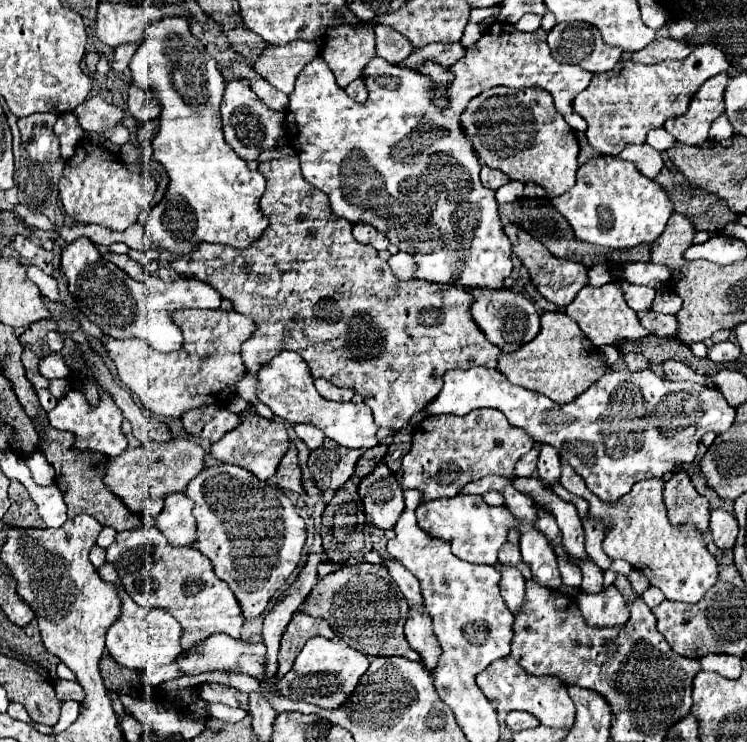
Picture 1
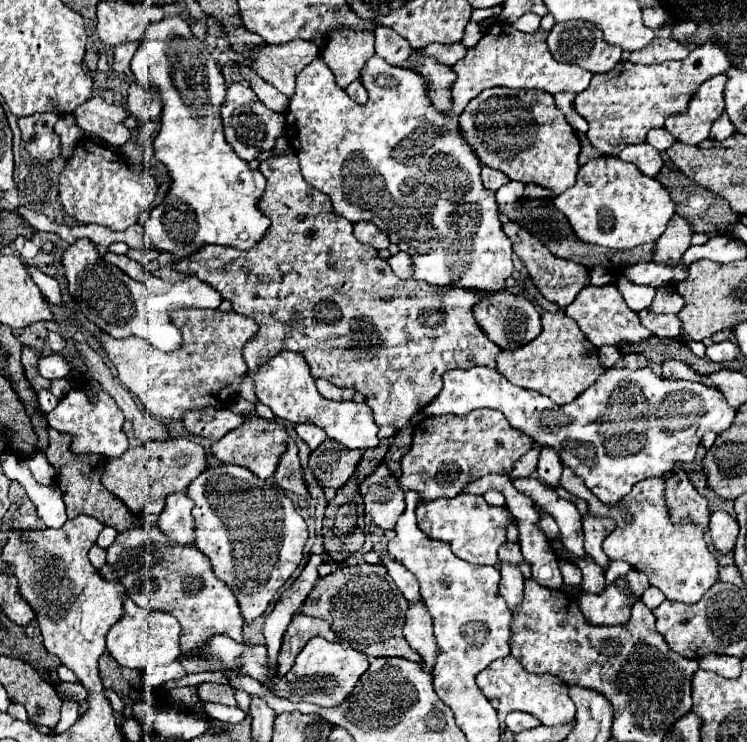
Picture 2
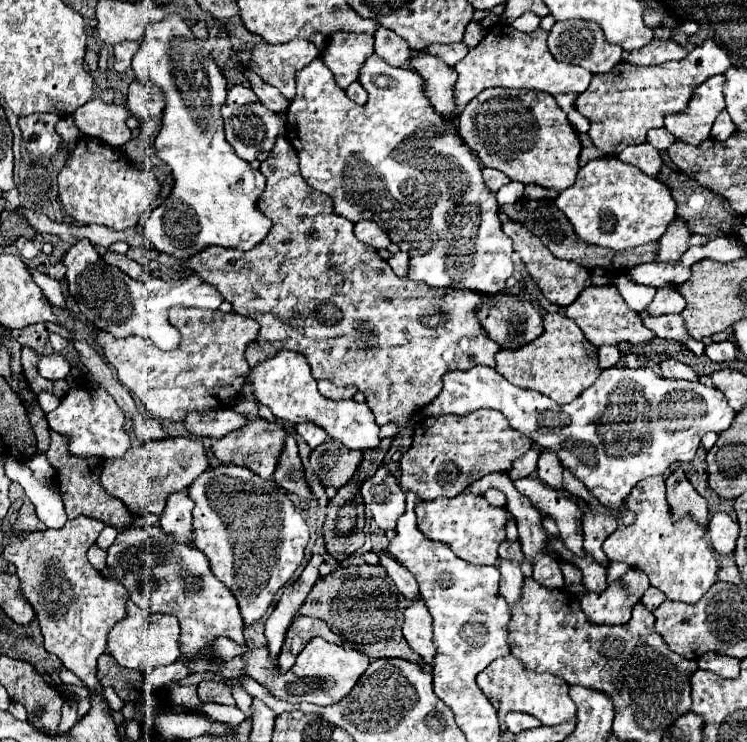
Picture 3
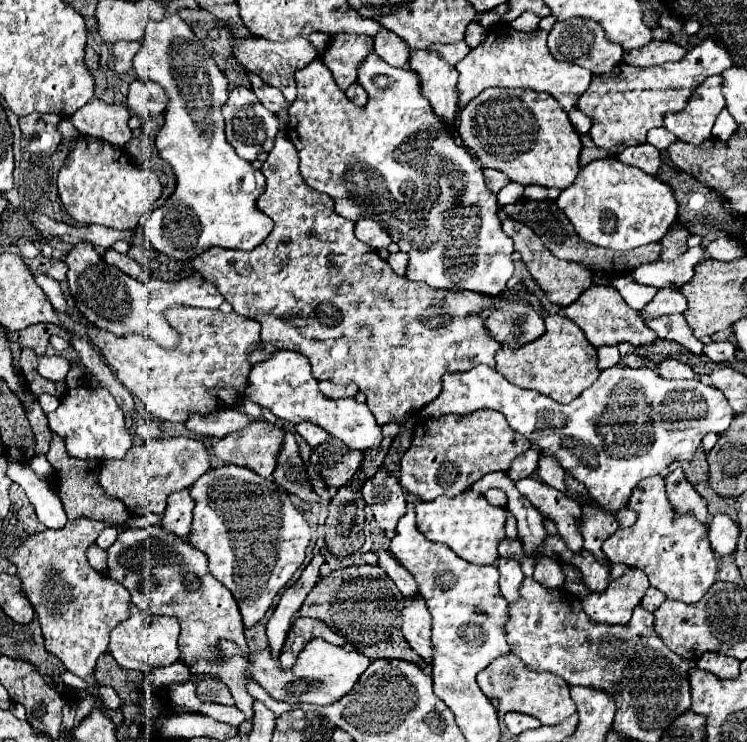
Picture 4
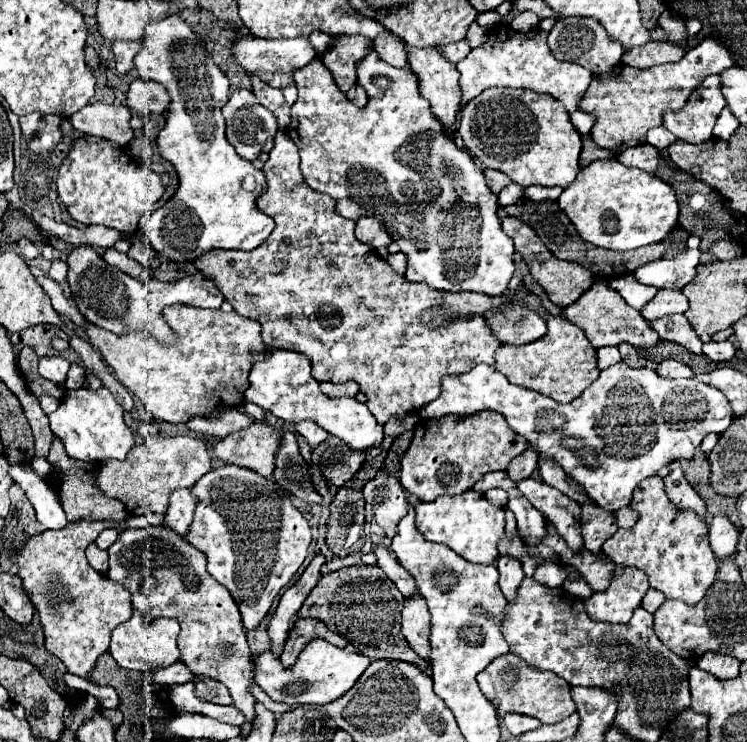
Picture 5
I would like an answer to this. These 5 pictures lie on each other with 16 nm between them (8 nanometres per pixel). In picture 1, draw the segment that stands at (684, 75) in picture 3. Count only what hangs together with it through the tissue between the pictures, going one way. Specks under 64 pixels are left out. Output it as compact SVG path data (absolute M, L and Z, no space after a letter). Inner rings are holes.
M710 42L692 50L690 56L684 60L668 60L654 66L636 64L632 60L620 60L612 70L592 76L590 86L576 96L574 110L588 122L588 142L600 154L618 156L624 146L644 142L648 142L658 152L664 152L672 148L676 140L662 128L662 124L668 118L684 114L700 84L704 84L716 74L726 72L728 68L730 62L726 54Z

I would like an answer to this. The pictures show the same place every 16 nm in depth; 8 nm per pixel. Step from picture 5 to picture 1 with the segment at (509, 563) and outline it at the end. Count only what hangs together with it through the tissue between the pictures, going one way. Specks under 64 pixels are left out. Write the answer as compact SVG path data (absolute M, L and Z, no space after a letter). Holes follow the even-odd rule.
M504 564L500 568L500 574L502 574L502 580L500 580L500 594L502 598L506 600L510 612L518 612L520 610L520 604L524 602L524 576L520 574L518 568L512 568L508 564Z

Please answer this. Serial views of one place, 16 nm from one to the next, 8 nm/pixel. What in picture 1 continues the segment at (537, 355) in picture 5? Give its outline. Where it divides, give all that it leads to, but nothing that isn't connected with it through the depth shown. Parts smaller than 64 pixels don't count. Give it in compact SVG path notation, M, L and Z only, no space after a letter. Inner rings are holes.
M544 312L540 334L516 352L500 352L498 370L516 386L536 390L556 404L566 404L586 392L608 368L602 366L598 348L586 340L578 324L564 312Z

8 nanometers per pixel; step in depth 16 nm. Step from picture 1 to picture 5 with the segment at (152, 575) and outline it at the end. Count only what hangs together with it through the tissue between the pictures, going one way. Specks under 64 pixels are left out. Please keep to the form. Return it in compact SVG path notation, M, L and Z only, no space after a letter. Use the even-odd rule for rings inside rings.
M164 526L122 530L118 540L108 548L108 554L108 578L120 582L132 594L132 604L144 618L176 618L180 624L180 662L196 676L210 676L222 682L230 690L234 706L252 722L256 716L256 698L250 692L254 672L246 632L232 594L208 576L206 556ZM226 646L232 646L234 652Z

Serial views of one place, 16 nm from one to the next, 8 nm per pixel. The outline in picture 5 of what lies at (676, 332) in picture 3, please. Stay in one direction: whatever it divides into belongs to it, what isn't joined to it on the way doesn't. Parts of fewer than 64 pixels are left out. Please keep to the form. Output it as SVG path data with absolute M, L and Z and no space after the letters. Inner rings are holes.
M684 314L664 316L650 322L662 340L670 340L686 347L695 354L702 354L702 341L696 336Z

